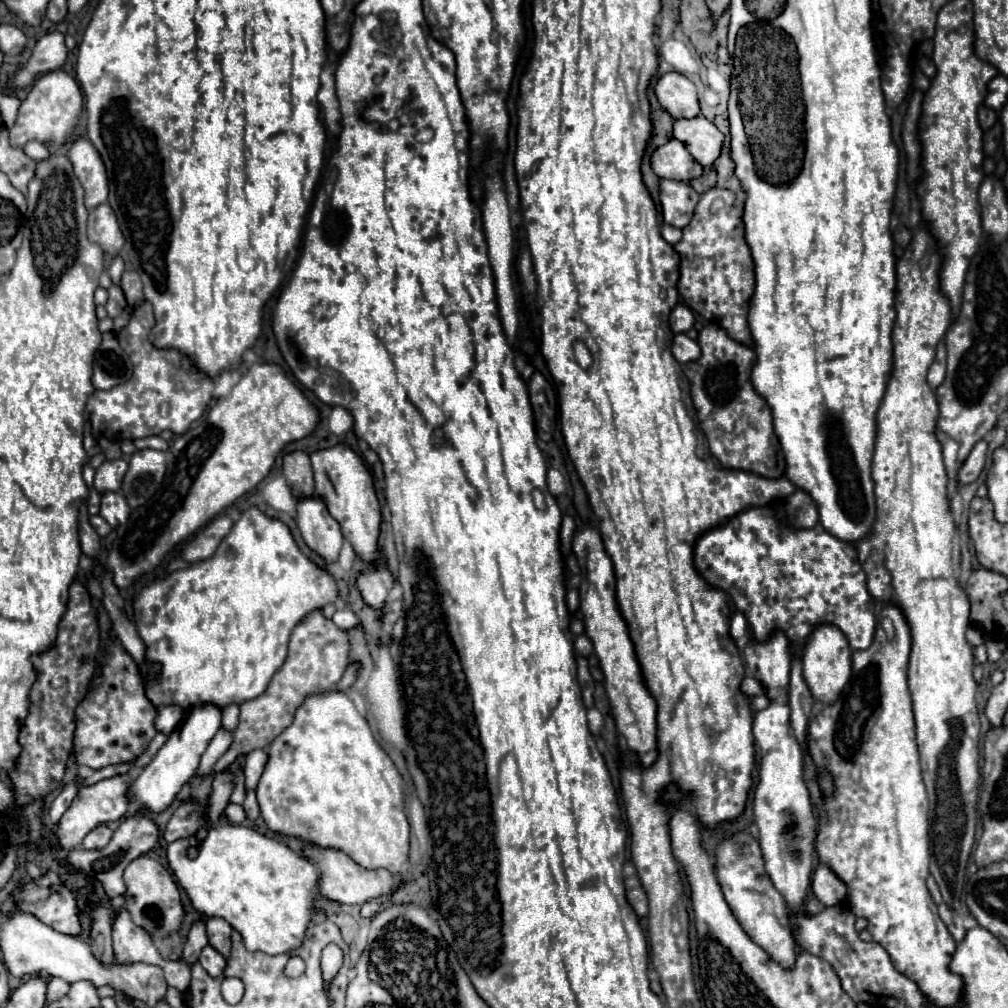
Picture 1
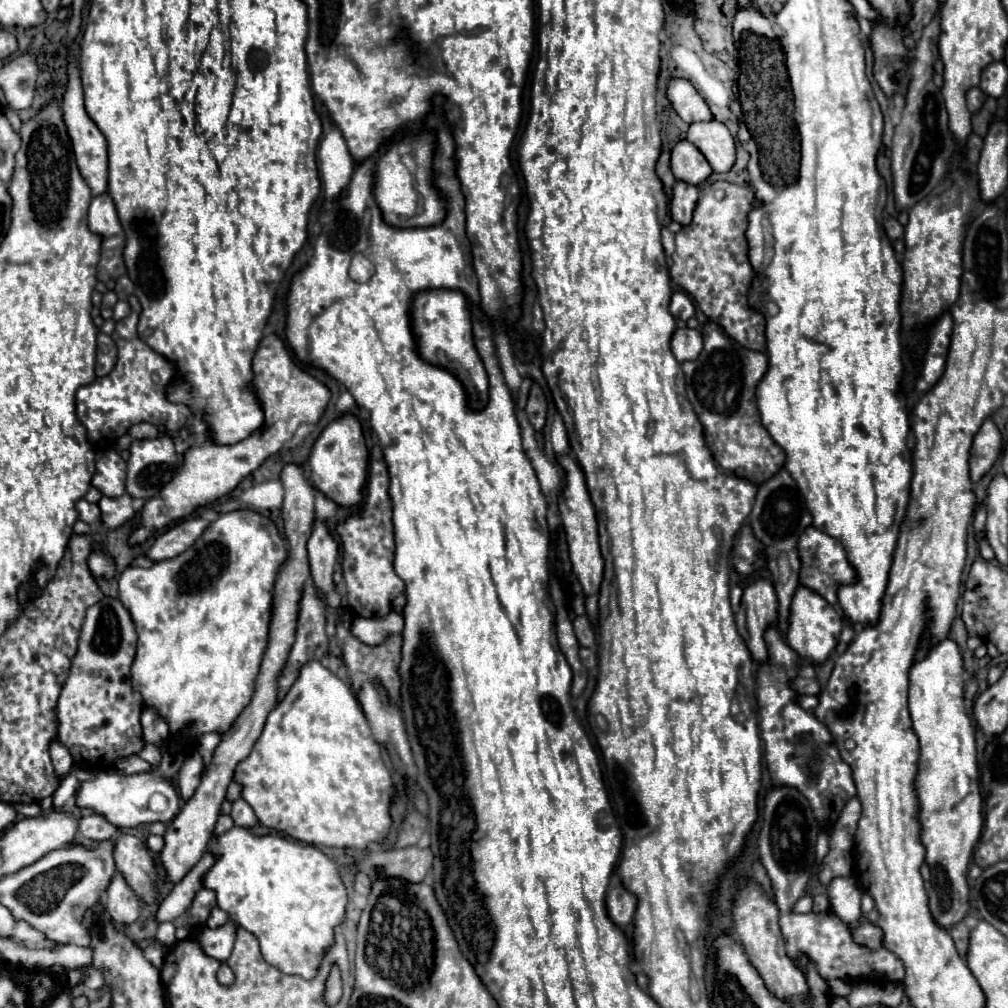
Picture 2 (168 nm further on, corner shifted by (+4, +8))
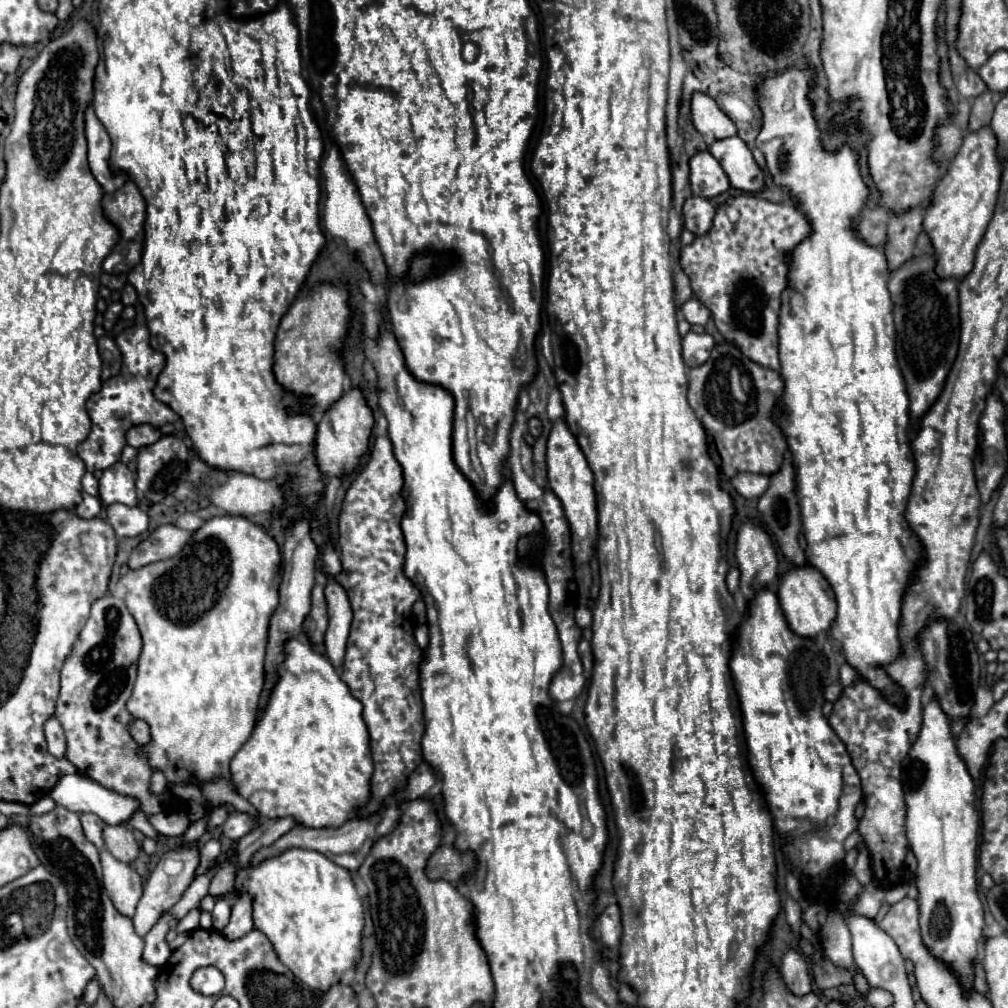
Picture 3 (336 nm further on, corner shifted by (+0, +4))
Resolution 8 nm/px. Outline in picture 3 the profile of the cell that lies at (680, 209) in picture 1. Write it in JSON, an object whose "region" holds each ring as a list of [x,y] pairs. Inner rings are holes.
{"region":[[[688,198],[684,204],[684,228],[696,236],[704,236],[712,228],[716,206],[706,198]]]}

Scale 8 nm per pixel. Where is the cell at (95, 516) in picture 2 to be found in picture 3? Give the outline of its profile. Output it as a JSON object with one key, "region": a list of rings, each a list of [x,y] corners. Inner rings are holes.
{"region":[[[82,492],[82,502],[76,504],[76,510],[74,510],[74,512],[76,512],[78,516],[82,516],[82,518],[94,518],[94,516],[100,514],[100,510],[102,510],[100,498]]]}

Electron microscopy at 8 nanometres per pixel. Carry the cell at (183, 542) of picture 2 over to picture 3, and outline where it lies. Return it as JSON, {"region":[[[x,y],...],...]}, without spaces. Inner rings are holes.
{"region":[[[172,524],[158,526],[146,540],[142,540],[130,554],[128,568],[138,570],[142,566],[148,566],[158,560],[166,560],[170,556],[176,556],[182,550],[182,544],[192,536],[188,530],[180,530]]]}

